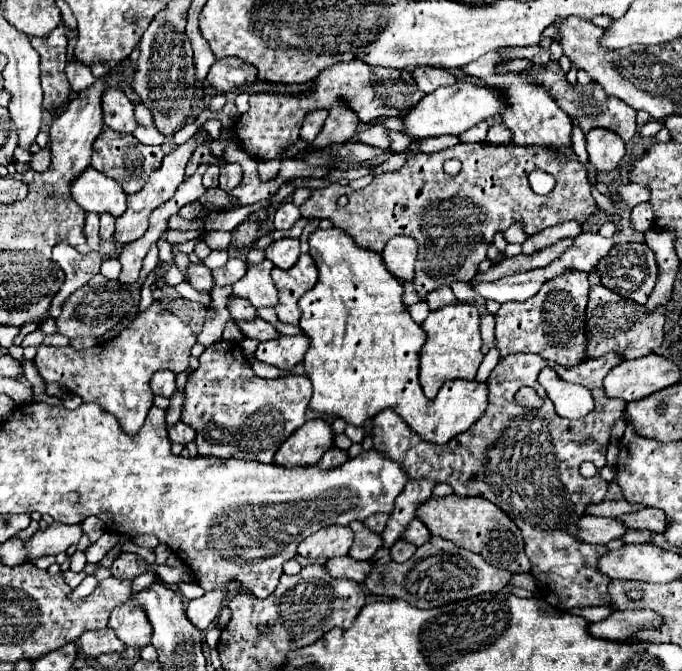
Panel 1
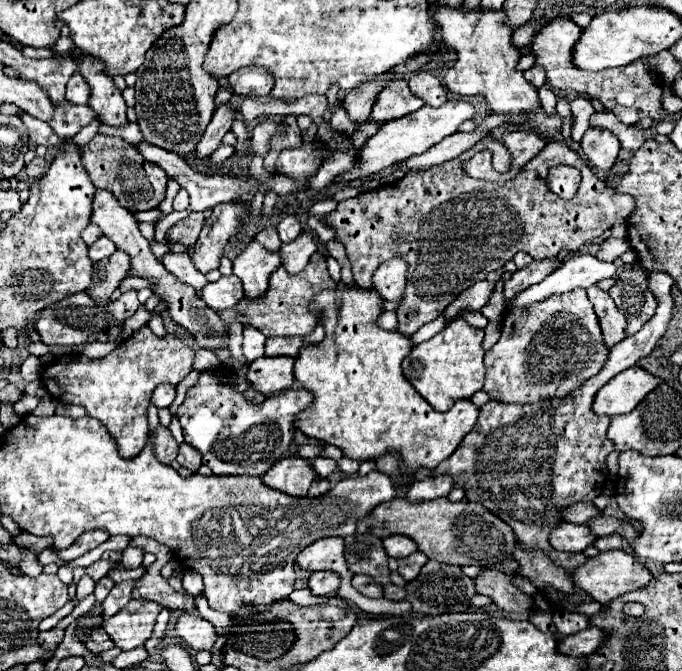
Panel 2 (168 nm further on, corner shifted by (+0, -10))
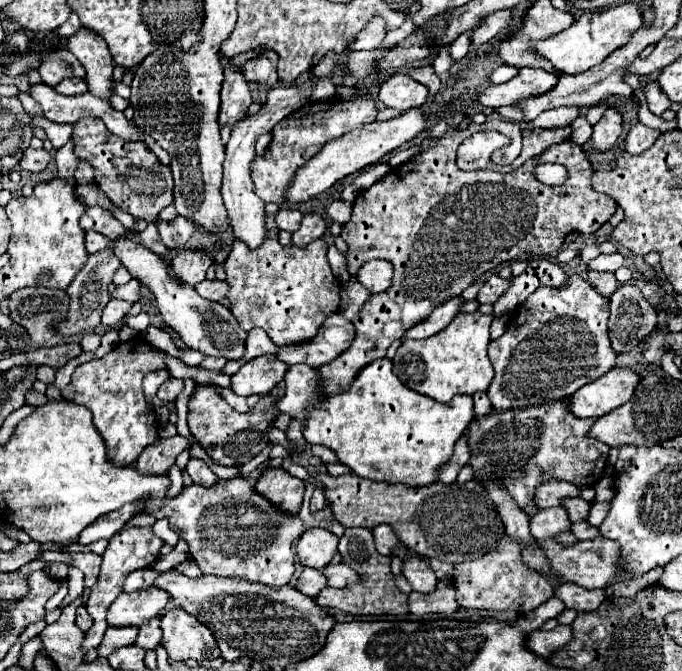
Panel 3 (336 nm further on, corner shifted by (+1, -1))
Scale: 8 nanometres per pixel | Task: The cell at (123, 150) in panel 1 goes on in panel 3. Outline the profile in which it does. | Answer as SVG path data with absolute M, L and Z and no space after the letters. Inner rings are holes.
M87 117L73 125L75 155L93 167L93 179L101 191L135 219L155 223L161 209L173 203L173 175L141 141L125 141L103 125L101 119Z

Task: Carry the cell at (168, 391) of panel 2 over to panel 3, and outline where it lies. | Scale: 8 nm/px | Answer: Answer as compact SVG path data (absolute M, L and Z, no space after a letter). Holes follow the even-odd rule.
M169 379L169 381L165 381L165 383L159 387L157 397L159 397L161 401L177 401L179 393L183 391L183 387L185 387L185 383L183 383L181 379Z

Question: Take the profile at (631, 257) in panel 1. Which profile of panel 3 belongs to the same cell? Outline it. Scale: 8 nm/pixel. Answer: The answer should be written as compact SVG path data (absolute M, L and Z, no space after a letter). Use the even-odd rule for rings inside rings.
M635 283L621 285L611 295L609 339L617 355L637 347L657 327L657 313Z

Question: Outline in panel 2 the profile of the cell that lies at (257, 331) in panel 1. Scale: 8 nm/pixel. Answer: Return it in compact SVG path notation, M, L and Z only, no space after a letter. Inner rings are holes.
M292 336L292 338L266 338L266 356L298 356L300 346L304 346L302 336Z

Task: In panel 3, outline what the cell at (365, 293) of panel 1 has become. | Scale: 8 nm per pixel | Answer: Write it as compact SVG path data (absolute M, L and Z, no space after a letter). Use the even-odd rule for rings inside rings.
M379 359L363 367L363 371L355 377L349 391L319 399L319 379L317 371L307 365L291 365L285 373L285 397L275 403L279 413L289 413L291 417L305 417L305 439L311 445L323 445L335 451L337 461L347 465L355 475L373 479L373 481L387 481L387 483L403 483L407 487L423 487L437 481L439 469L449 463L453 455L455 441L463 435L465 427L473 421L473 399L467 395L457 395L449 403L439 403L431 397L419 395L397 379L391 371L389 359Z

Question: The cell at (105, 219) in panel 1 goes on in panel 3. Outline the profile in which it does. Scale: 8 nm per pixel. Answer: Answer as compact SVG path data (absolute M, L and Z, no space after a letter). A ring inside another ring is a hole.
M87 231L87 235L85 235L85 247L87 247L89 253L101 251L101 249L105 249L107 245L109 245L109 239L107 239L107 237L99 235L97 231Z

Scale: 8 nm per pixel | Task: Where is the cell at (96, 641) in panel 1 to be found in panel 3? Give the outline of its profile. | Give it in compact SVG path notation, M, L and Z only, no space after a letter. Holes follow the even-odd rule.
M79 605L79 609L77 609L77 627L79 627L81 631L87 631L91 625L93 625L91 615L87 613L85 605Z

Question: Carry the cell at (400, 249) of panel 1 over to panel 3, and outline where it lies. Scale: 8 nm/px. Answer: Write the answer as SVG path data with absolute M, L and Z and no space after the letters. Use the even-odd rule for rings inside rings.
M369 261L357 271L357 281L369 293L381 293L391 285L391 265L387 261Z

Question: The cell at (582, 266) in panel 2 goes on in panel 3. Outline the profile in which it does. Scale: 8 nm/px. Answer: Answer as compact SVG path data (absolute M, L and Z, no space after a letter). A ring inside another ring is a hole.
M611 253L611 255L599 255L597 259L593 259L587 269L595 269L595 271L617 271L623 265L625 265L625 257L621 253Z

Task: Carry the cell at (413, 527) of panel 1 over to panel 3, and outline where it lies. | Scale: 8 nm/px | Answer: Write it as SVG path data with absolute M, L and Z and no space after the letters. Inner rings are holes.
M377 525L373 529L373 537L375 537L375 547L377 547L377 551L381 555L391 555L393 547L399 543L399 539L395 537L395 533L387 525Z

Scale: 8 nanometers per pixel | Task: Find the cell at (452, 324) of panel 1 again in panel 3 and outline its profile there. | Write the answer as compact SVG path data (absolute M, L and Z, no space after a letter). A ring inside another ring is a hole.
M481 311L459 313L443 331L421 341L403 341L393 359L393 373L409 389L427 395L439 403L449 403L453 395L473 395L487 391L493 379L493 365L487 357L489 325L495 315L483 315Z

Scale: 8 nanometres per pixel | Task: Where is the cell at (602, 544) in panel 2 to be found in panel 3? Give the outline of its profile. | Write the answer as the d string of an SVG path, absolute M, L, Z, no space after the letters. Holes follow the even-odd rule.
M583 521L583 523L573 523L571 525L571 533L577 539L593 539L593 537L599 535L599 529L597 527L591 527L587 521Z

